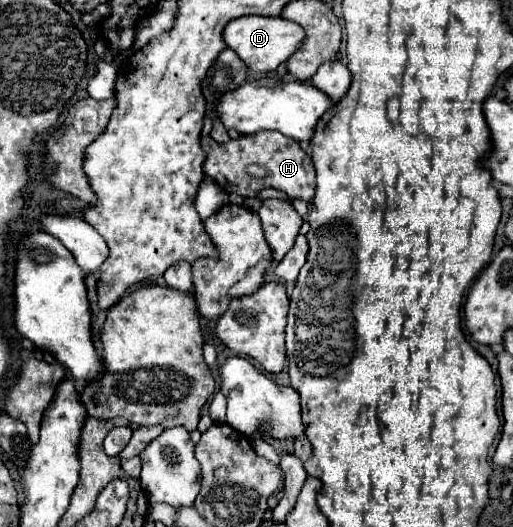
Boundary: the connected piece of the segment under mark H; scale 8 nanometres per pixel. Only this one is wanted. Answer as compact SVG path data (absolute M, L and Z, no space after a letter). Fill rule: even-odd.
M257 132L257 134L249 134L249 136L239 136L237 140L229 140L227 144L221 144L221 146L215 144L209 136L205 136L205 138L201 138L201 148L203 148L203 152L207 154L205 164L203 164L205 174L211 176L225 192L237 192L237 194L241 194L241 196L255 196L261 188L277 188L277 190L285 192L291 200L301 198L301 200L307 202L307 204L309 204L309 202L313 200L313 196L315 196L316 172L313 167L313 162L311 162L311 156L307 156L307 152L299 146L297 140L287 138L287 136L279 134L279 132ZM253 164L261 166L261 168L267 172L267 176L265 176L265 178L253 178L253 176L247 172L247 168L253 166Z

